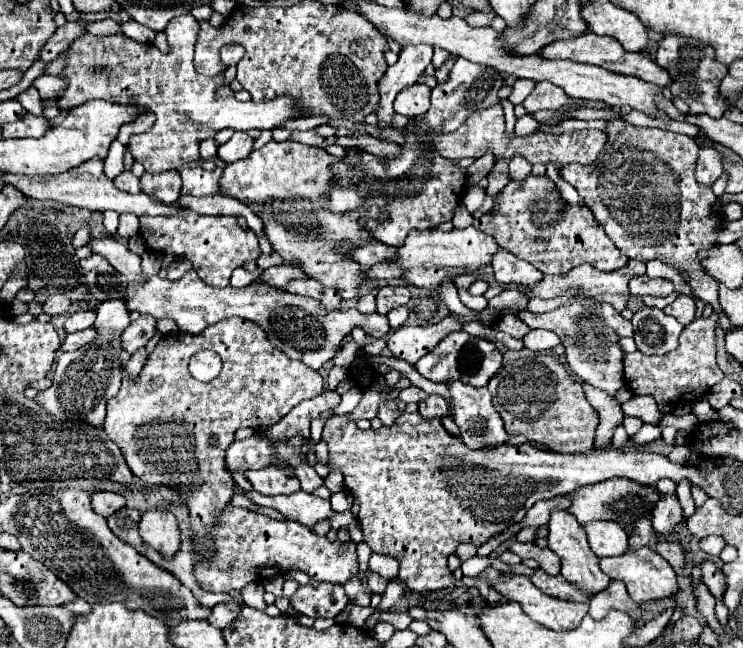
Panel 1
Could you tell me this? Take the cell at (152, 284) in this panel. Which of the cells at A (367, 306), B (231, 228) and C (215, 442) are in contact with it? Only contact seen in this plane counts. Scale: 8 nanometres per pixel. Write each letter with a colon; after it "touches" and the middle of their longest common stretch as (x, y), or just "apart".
A: touches (363, 312)
B: touches (207, 282)
C: touches (265, 335)

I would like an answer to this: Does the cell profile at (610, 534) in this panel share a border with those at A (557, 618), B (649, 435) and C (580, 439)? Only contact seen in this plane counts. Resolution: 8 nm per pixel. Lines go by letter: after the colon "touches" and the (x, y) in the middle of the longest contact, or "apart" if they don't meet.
A: apart
B: apart
C: apart

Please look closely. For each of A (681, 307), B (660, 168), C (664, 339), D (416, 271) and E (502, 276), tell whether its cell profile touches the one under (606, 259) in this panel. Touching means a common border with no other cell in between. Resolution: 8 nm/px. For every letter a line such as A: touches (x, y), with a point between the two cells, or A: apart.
A: apart
B: touches (606, 233)
C: apart
D: touches (487, 233)
E: touches (522, 258)

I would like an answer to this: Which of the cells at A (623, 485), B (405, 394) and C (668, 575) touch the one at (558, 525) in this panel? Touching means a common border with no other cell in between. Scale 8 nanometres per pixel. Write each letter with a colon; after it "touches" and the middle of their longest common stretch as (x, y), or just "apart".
A: touches (574, 516)
B: apart
C: touches (602, 571)

